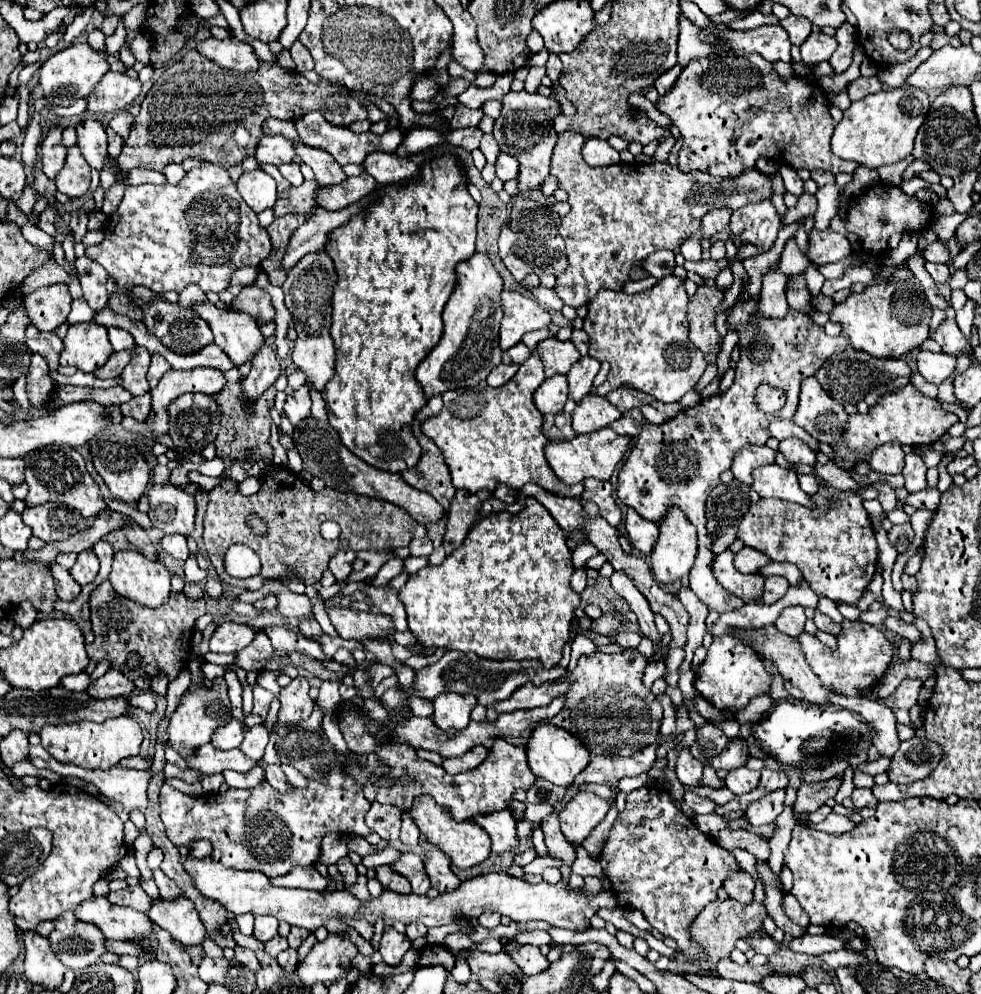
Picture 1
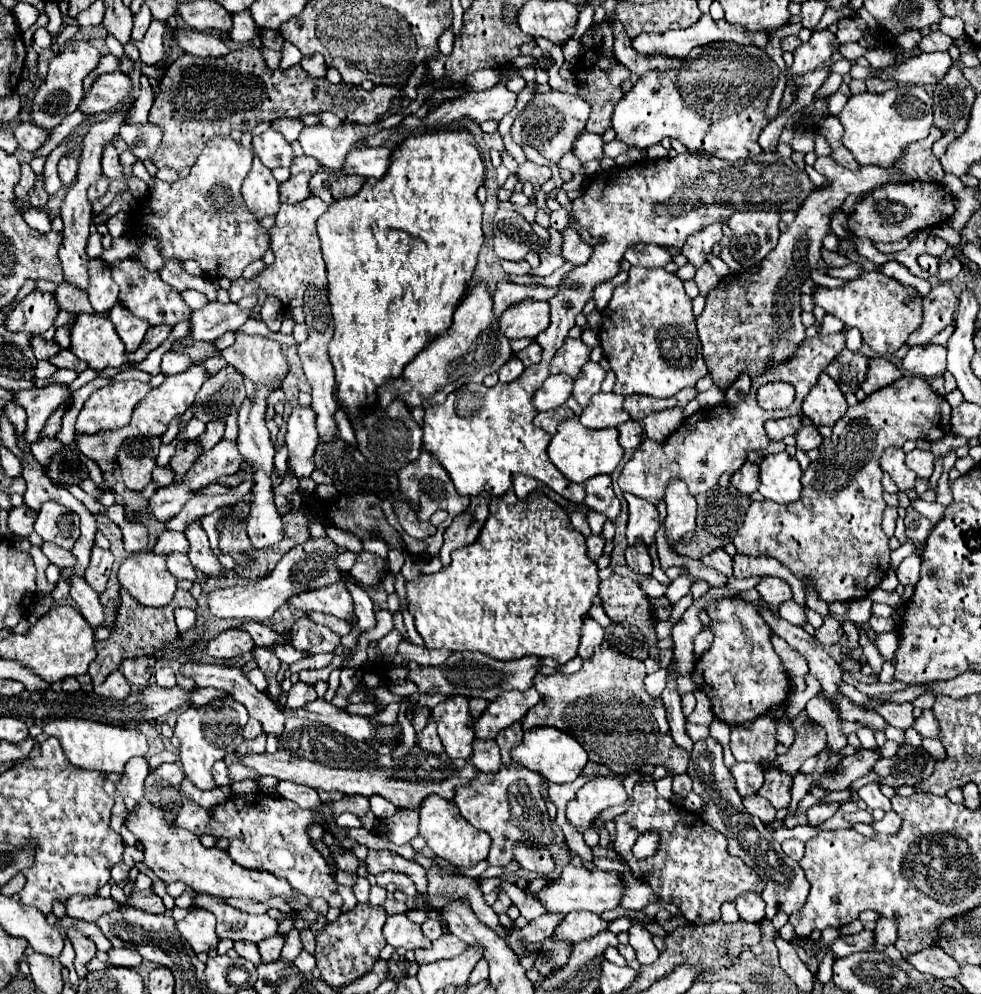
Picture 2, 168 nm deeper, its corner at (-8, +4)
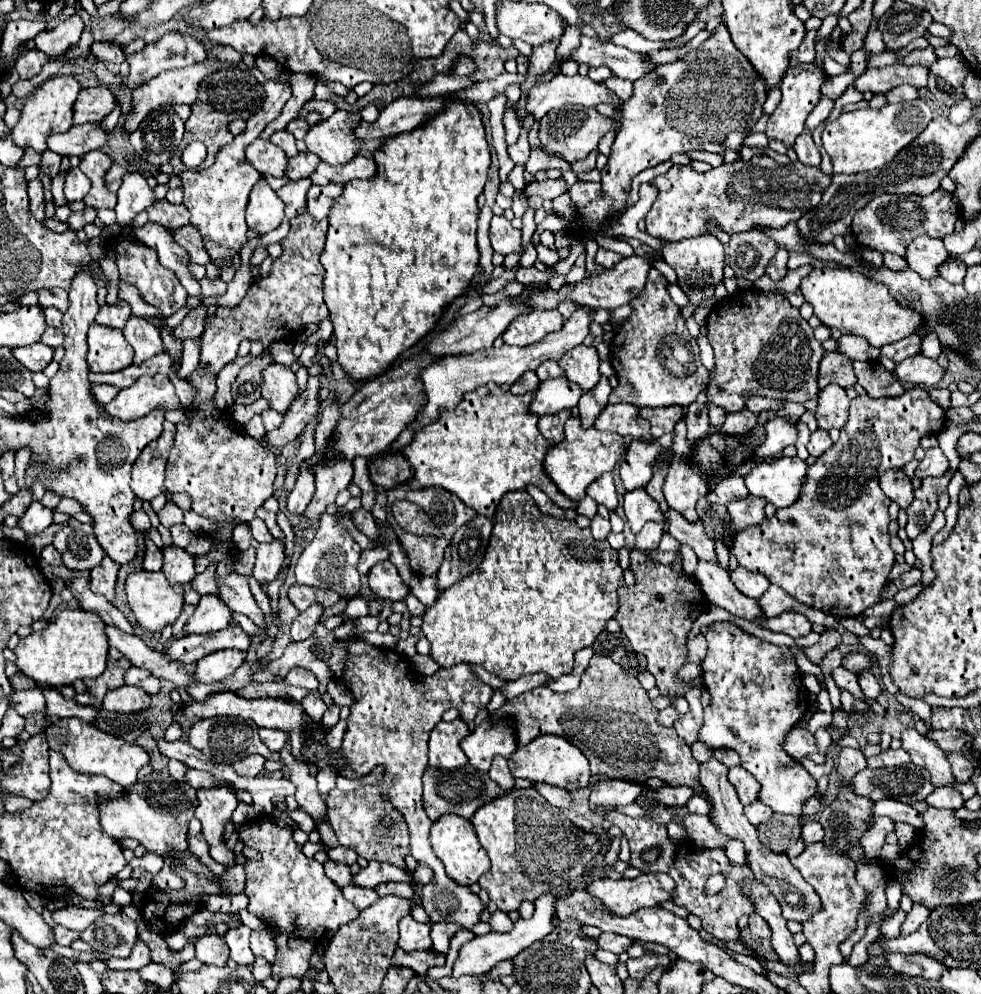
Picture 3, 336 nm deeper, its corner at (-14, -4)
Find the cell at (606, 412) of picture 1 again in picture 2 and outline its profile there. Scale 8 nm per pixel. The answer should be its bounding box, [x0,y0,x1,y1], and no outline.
[580,392,630,430]

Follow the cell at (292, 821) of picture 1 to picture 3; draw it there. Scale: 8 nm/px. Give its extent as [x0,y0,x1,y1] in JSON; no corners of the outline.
[238,816,358,978]

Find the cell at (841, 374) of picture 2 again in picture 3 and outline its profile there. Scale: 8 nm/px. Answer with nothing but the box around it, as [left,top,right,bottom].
[818,352,856,388]

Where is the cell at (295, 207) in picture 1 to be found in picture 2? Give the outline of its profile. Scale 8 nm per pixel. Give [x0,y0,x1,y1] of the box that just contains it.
[280,172,310,204]

